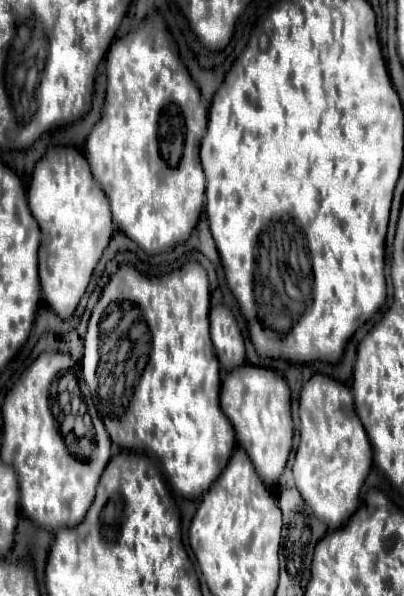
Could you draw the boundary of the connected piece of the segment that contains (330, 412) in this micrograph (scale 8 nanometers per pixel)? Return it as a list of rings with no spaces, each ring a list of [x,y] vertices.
[[[313,374],[301,390],[301,442],[293,476],[303,500],[329,528],[339,528],[359,506],[359,490],[369,474],[373,450],[355,412],[351,390],[327,374]]]

